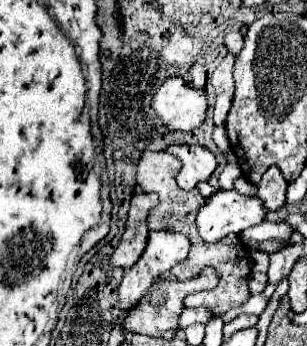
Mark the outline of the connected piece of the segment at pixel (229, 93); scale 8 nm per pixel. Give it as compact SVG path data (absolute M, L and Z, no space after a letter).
M227 54L225 60L217 66L215 74L213 74L213 88L215 88L215 94L217 94L217 102L215 102L215 108L213 108L213 120L215 120L215 126L225 126L225 118L227 118L227 112L231 108L231 100L233 100L233 90L235 90L235 82L233 82L233 64L235 64L235 56L233 54Z

